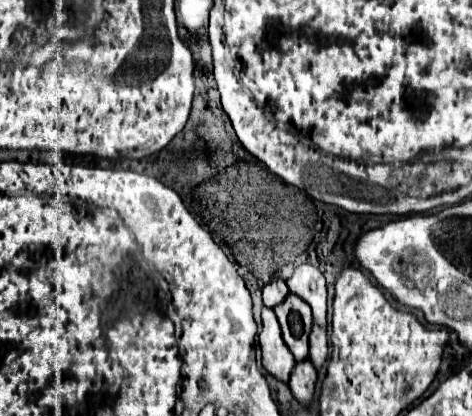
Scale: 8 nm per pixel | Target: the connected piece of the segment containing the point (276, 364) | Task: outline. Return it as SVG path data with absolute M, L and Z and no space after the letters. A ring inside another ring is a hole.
M262 305L262 331L260 331L260 347L262 347L262 365L268 373L272 373L280 381L288 381L288 369L296 363L288 345L282 339L278 319L274 311Z

